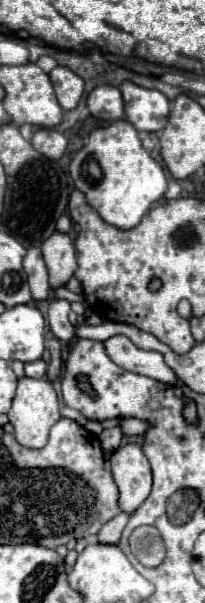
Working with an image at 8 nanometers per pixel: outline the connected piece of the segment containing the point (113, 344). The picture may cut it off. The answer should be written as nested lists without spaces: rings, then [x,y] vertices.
[[[115,335],[107,339],[103,345],[109,359],[127,371],[133,371],[133,373],[139,373],[139,375],[145,375],[145,377],[151,377],[155,381],[169,383],[169,385],[175,385],[179,381],[173,369],[167,367],[167,363],[163,361],[161,353],[143,351],[135,347],[125,335]]]

